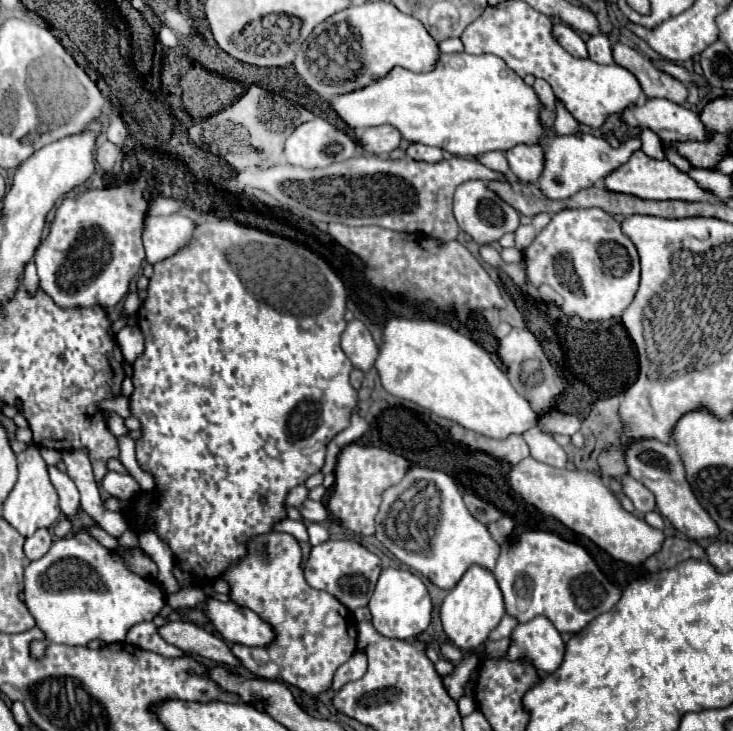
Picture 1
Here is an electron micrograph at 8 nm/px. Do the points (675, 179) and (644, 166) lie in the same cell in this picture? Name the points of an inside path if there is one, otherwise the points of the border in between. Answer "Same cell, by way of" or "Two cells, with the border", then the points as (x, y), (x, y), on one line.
Same cell, by way of (667, 176), (659, 174)

